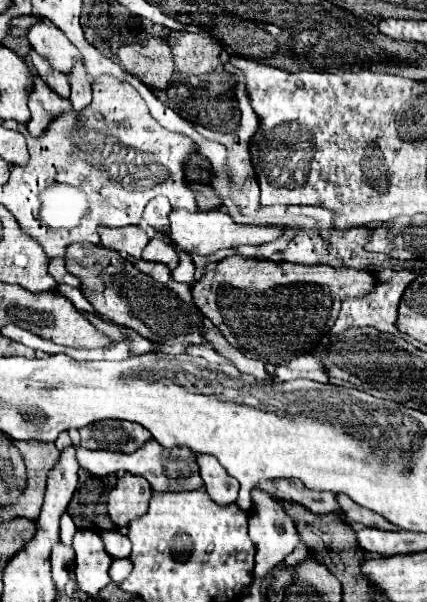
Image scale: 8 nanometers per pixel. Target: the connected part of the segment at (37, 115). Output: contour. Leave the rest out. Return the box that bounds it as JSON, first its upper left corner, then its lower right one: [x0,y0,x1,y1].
[28,74,72,136]

